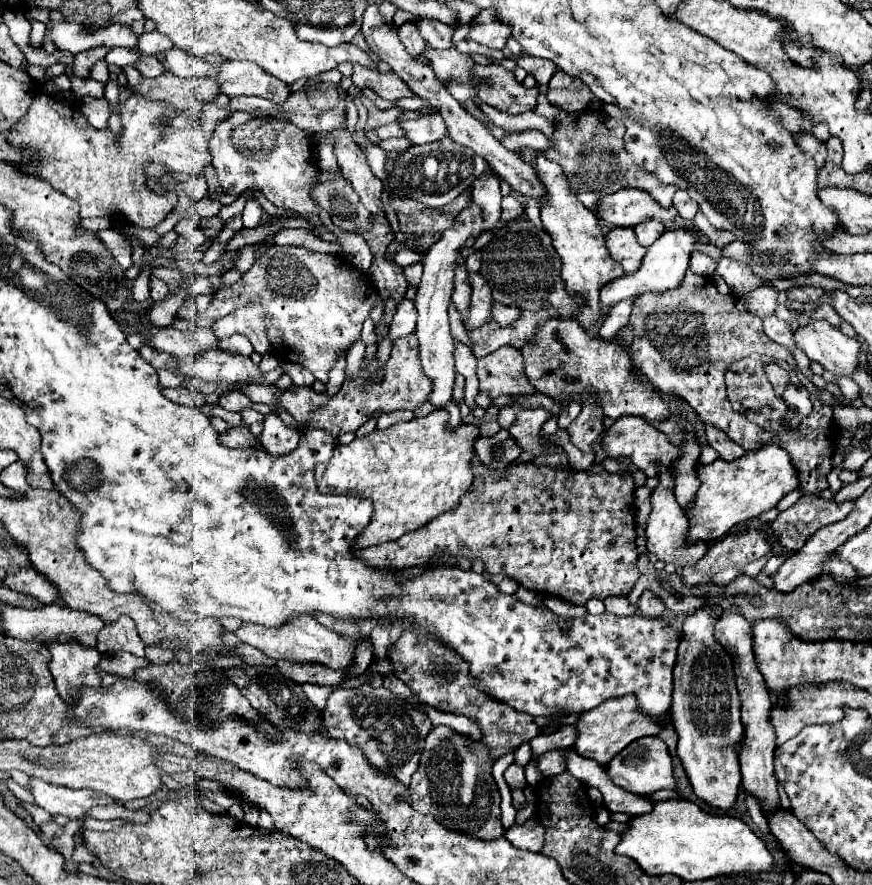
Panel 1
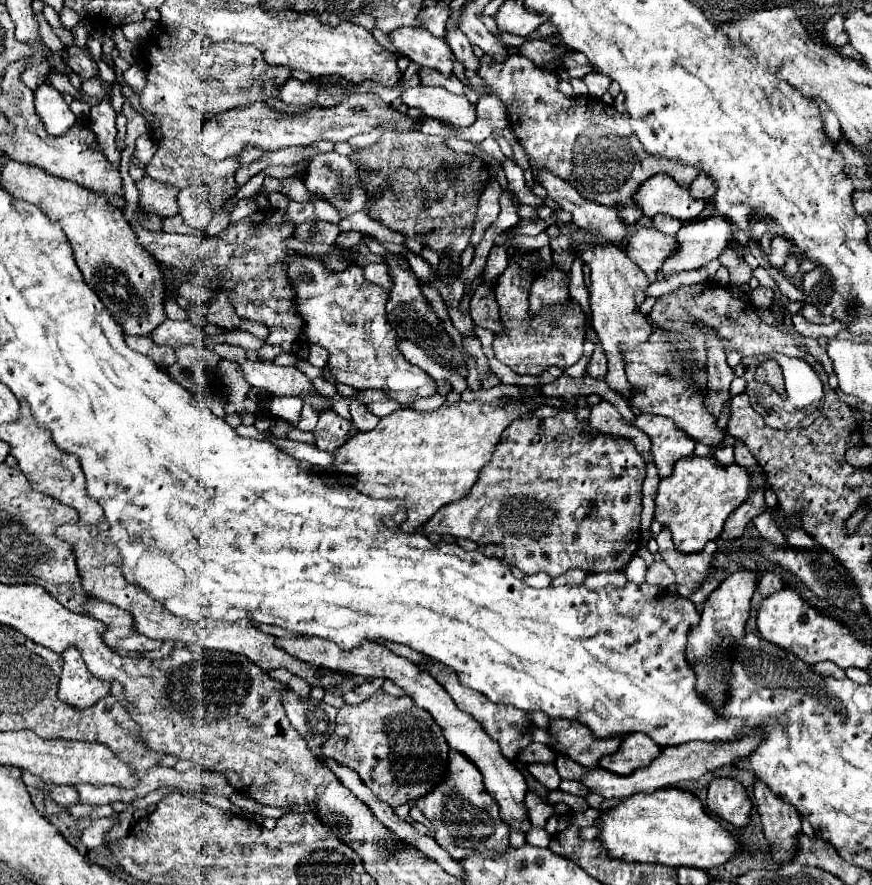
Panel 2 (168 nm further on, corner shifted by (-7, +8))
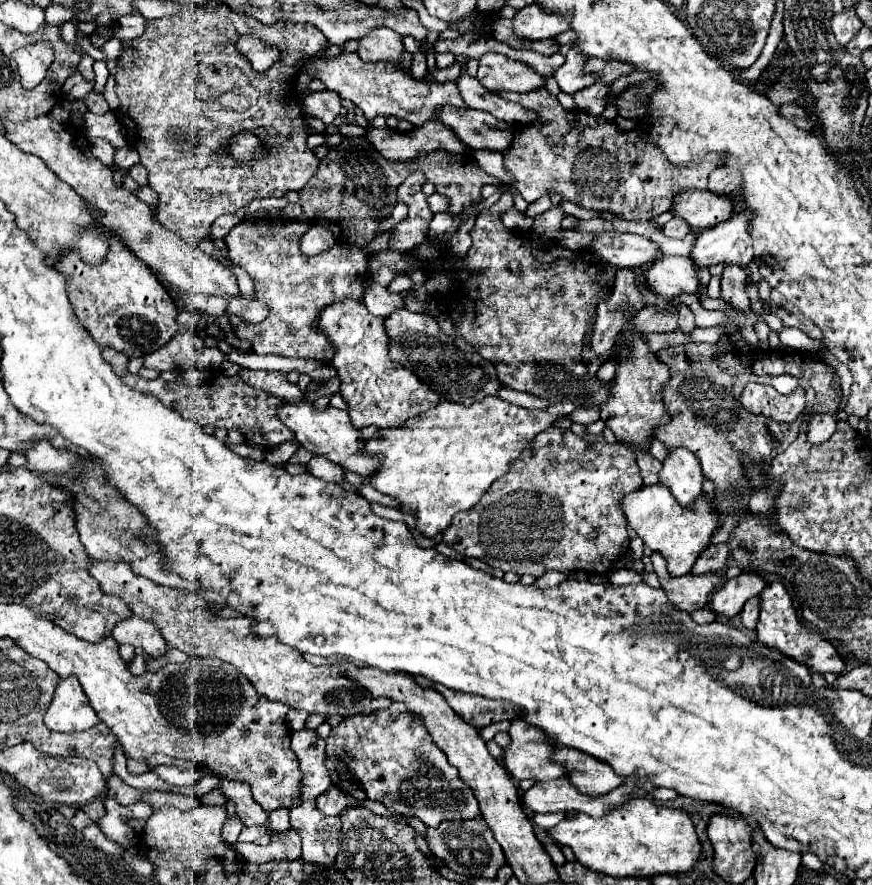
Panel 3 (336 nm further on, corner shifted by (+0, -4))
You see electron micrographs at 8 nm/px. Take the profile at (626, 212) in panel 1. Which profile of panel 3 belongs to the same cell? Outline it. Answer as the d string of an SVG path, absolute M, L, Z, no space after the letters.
M678 191L672 197L672 215L684 219L694 233L726 221L732 211L730 199L718 199L708 191Z

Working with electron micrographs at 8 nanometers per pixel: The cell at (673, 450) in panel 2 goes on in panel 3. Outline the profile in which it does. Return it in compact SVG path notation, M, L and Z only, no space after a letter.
M682 447L668 449L668 457L662 461L660 483L666 485L678 503L684 507L702 493L702 469L698 457Z

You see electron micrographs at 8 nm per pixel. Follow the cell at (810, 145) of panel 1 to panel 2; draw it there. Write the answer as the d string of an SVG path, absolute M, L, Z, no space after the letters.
M818 102L820 113L828 129L829 137L837 141L842 137L842 131L837 116L829 109L824 102Z

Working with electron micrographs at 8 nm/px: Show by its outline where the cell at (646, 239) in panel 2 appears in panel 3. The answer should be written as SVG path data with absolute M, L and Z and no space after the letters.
M660 255L656 261L644 269L646 287L660 297L674 297L680 293L696 293L700 287L698 273L690 257L672 257Z

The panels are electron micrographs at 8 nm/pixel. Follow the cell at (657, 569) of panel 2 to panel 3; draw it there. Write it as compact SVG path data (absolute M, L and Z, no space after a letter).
M618 569L610 575L610 583L612 585L640 585L644 583L644 579L642 579L642 573L636 573L630 569Z

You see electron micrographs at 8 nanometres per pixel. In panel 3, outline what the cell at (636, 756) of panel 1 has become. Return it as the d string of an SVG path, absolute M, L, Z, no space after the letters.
M558 747L554 753L554 761L564 763L570 781L588 795L602 795L624 783L624 777L614 773L608 763L594 759L592 755L586 755L578 749Z

